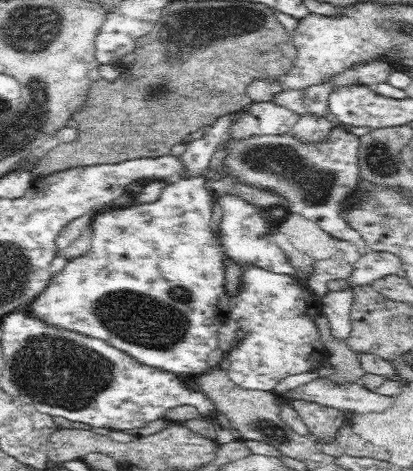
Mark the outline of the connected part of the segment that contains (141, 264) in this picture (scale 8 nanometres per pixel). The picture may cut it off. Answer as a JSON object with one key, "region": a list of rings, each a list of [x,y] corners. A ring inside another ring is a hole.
{"region":[[[202,176],[181,179],[172,184],[165,184],[160,191],[160,196],[157,201],[153,203],[138,203],[125,210],[112,210],[111,212],[104,212],[101,215],[97,215],[97,218],[93,219],[91,225],[92,240],[90,241],[90,248],[79,257],[68,260],[63,271],[52,277],[48,283],[48,286],[38,293],[34,298],[23,308],[18,311],[26,313],[29,317],[34,317],[42,323],[46,323],[49,327],[54,329],[61,329],[63,331],[69,331],[84,335],[91,339],[98,339],[109,347],[118,349],[121,353],[128,355],[131,359],[134,359],[137,363],[145,365],[147,367],[153,367],[154,369],[160,369],[173,374],[187,373],[189,375],[199,374],[207,371],[207,369],[217,365],[222,357],[226,355],[226,352],[221,350],[218,346],[218,339],[215,335],[216,329],[227,319],[227,299],[228,295],[225,294],[223,288],[224,272],[223,259],[231,257],[235,263],[239,265],[245,262],[253,262],[259,264],[264,268],[269,268],[271,271],[285,272],[292,275],[292,269],[290,265],[287,265],[283,252],[270,241],[266,240],[266,233],[269,229],[269,223],[266,223],[265,218],[261,216],[260,210],[253,206],[249,206],[249,203],[243,202],[241,199],[225,198],[222,200],[224,206],[223,219],[219,225],[219,229],[214,232],[211,229],[211,216],[213,215],[213,201],[212,198],[204,188],[205,178]],[[213,235],[217,235],[221,241],[217,241],[219,247],[227,249],[223,253],[217,251],[215,247],[215,241],[213,241]]]}

